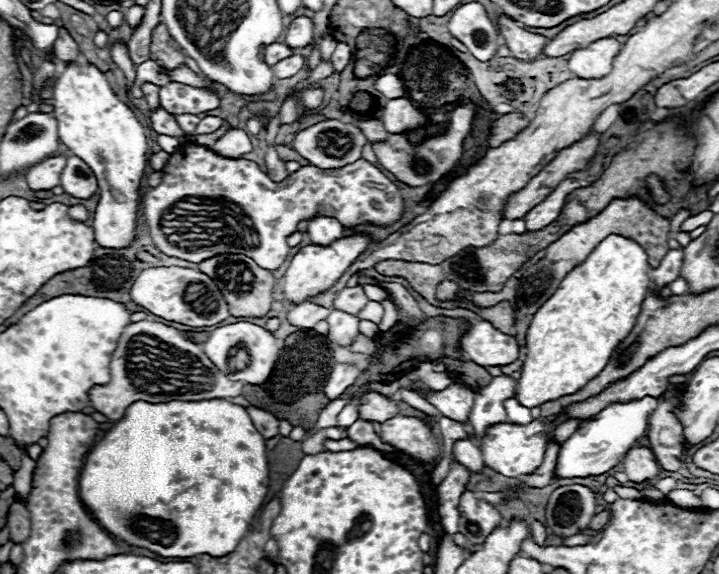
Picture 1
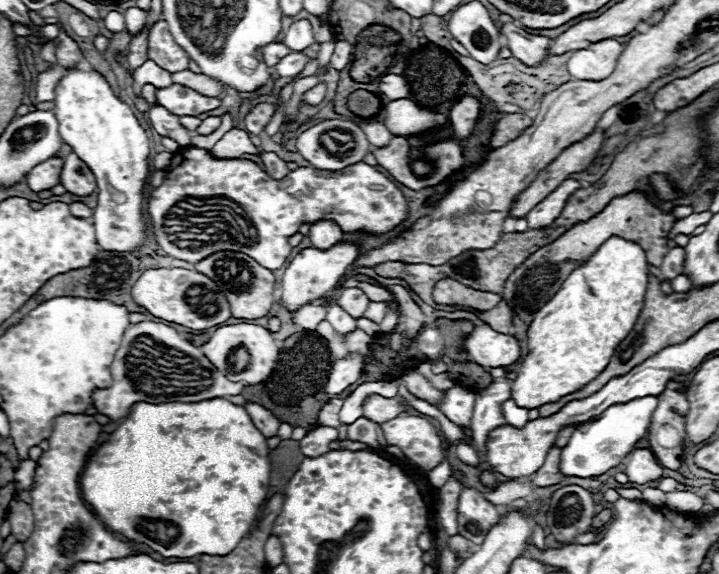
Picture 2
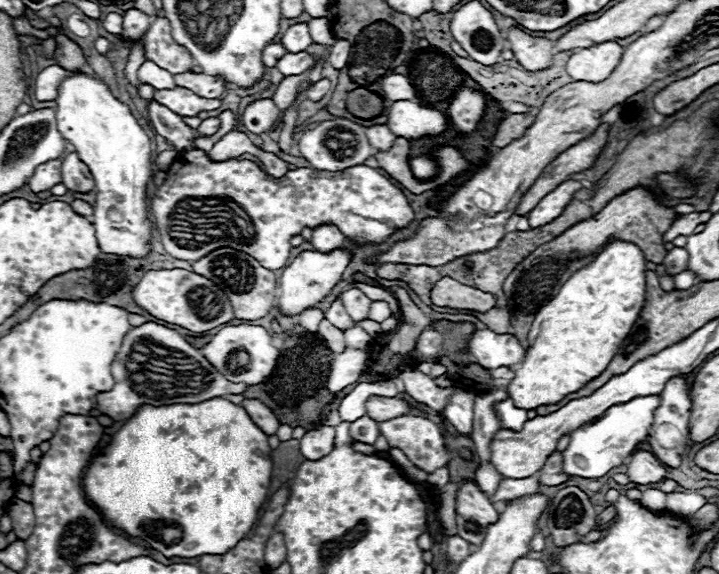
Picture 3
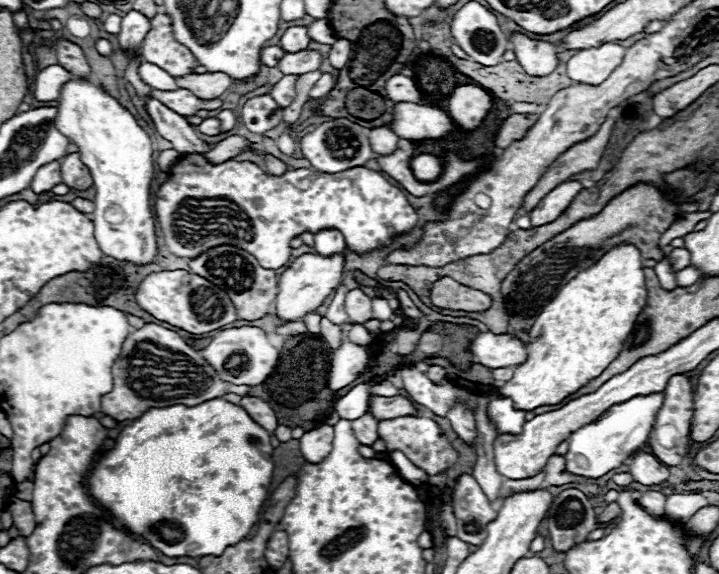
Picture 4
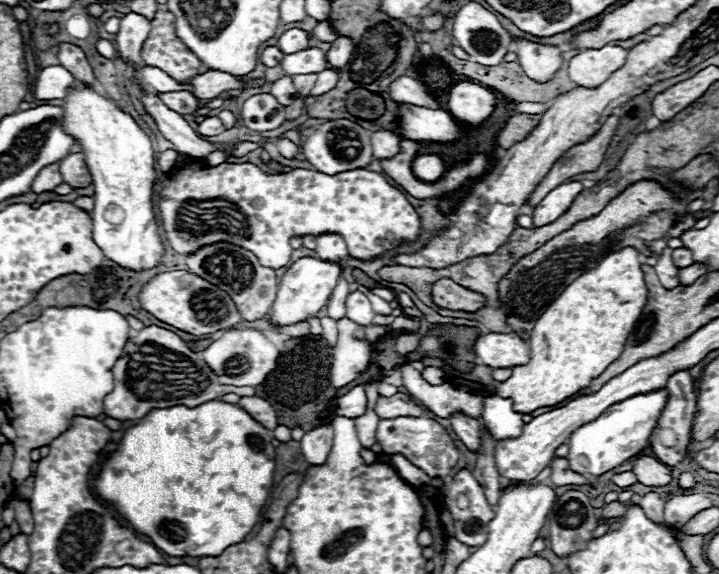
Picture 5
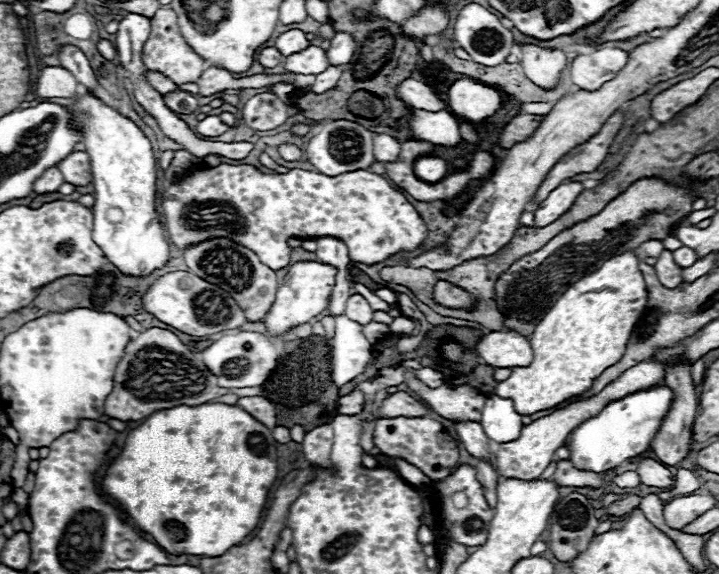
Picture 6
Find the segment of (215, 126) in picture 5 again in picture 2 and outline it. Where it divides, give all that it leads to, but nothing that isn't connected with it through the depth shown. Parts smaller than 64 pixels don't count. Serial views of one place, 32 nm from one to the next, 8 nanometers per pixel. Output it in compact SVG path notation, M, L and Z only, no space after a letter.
M210 116L210 118L202 120L202 124L196 128L196 132L198 134L212 134L218 126L220 126L220 118L218 116Z

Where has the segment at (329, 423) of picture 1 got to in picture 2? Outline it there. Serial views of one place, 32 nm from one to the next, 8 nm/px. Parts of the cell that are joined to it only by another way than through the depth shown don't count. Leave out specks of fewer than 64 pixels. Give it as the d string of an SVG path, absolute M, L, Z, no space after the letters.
M333 398L326 404L319 413L318 424L316 427L320 426L330 426L337 427L340 425L338 419L338 413L342 407L343 400L338 398Z

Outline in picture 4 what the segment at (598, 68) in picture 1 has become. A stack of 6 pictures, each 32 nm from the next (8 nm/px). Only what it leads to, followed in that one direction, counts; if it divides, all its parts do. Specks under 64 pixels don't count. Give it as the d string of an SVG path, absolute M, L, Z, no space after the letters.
M604 44L600 48L578 50L568 60L568 76L578 84L602 84L618 64L622 64L626 50L618 44Z

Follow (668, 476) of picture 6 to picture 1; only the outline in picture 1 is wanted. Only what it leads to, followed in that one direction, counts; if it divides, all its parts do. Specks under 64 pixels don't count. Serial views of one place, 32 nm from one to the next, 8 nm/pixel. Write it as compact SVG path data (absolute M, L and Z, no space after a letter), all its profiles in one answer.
M630 448L628 454L622 458L624 472L632 482L646 482L650 478L656 478L660 474L660 466L652 454L650 448Z

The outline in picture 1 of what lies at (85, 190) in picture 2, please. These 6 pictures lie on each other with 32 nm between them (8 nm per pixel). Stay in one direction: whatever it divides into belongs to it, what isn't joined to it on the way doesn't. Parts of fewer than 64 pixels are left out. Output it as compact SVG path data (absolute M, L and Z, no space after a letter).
M74 154L66 158L66 168L60 174L60 186L66 194L76 198L90 198L98 190L94 172Z

